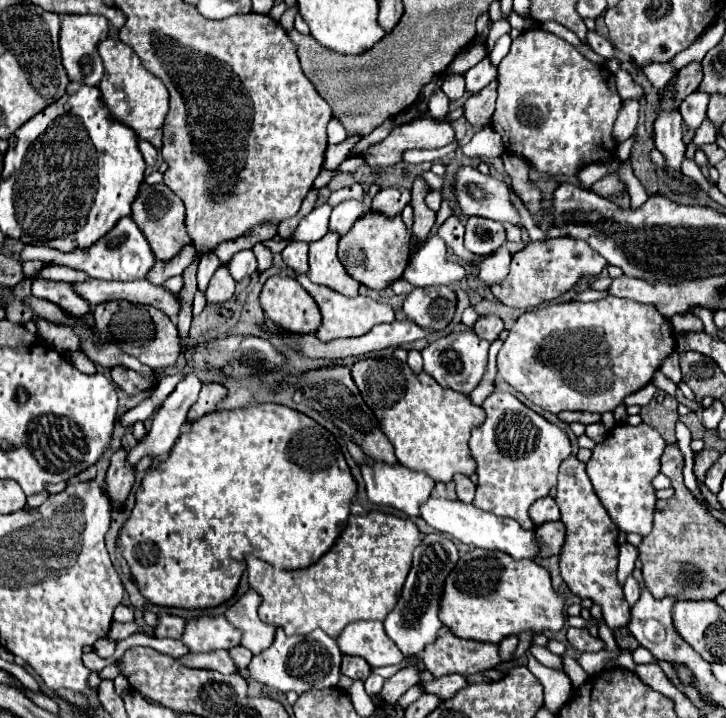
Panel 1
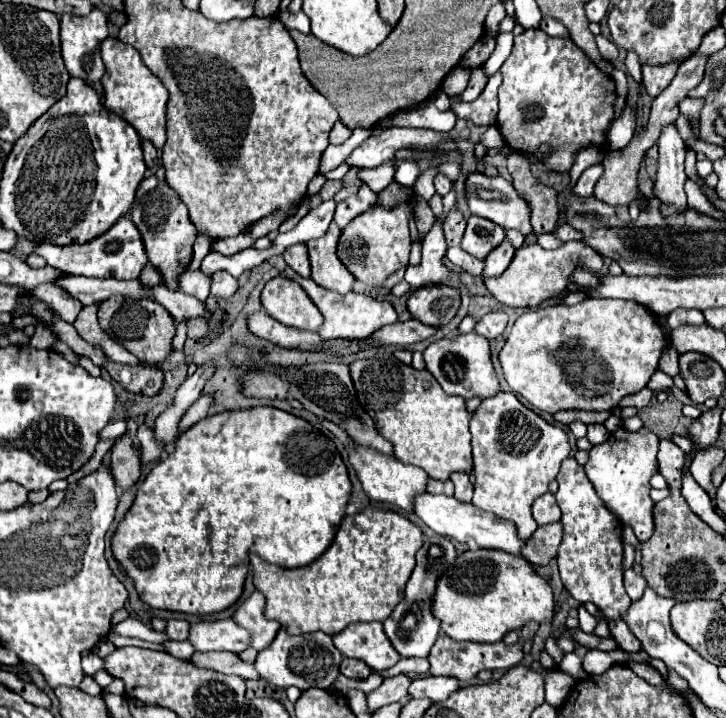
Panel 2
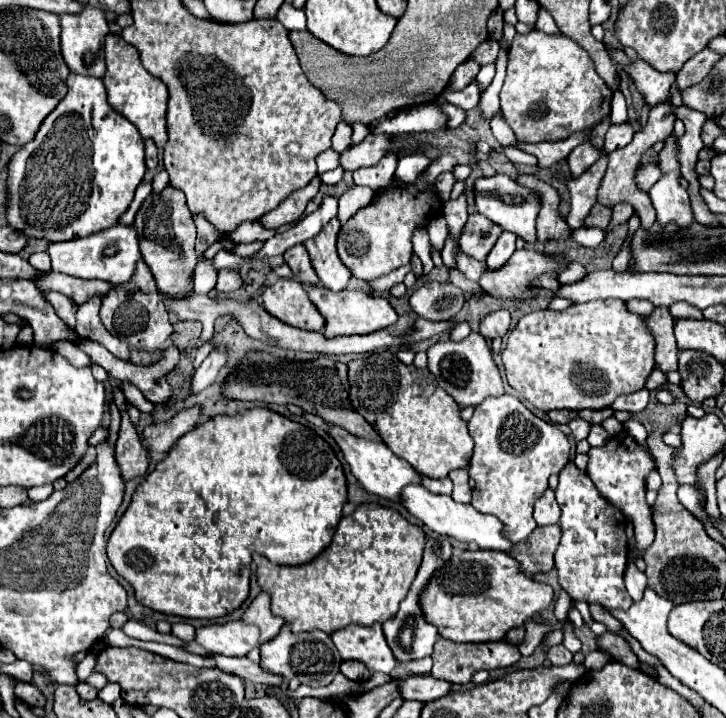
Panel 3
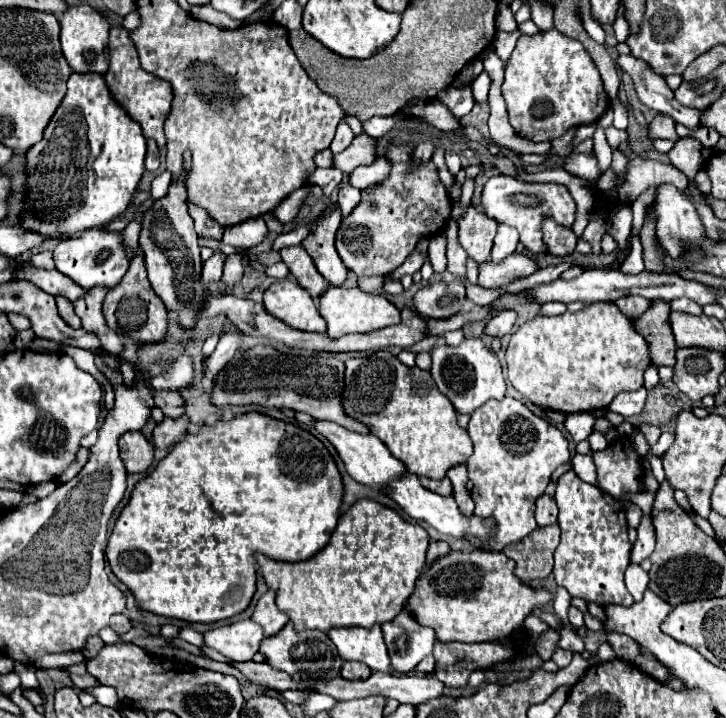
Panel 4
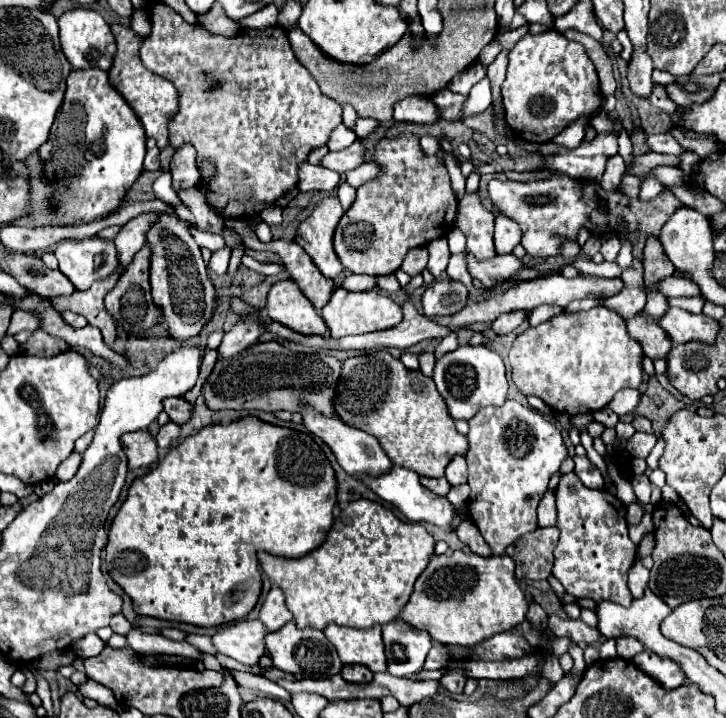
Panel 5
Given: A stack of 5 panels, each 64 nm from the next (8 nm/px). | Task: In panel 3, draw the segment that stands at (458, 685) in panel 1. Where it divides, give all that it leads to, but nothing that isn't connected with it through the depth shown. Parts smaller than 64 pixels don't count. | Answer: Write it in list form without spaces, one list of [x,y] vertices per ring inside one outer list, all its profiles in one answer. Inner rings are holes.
[[[410,676],[398,686],[402,700],[418,700],[430,702],[446,696],[450,692],[450,684],[444,680],[436,680],[432,676]]]

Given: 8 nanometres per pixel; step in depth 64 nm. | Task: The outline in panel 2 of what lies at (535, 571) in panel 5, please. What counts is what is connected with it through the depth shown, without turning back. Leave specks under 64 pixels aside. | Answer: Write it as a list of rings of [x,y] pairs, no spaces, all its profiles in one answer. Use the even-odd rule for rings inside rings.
[[[554,522],[548,526],[538,526],[536,532],[526,540],[520,556],[526,558],[532,566],[546,566],[558,552],[562,542],[562,524]]]

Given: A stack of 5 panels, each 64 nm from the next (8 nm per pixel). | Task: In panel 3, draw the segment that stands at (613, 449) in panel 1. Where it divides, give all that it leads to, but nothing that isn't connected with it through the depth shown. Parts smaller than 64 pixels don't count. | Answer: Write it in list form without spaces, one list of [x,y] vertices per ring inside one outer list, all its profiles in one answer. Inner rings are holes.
[[[620,432],[614,438],[610,438],[606,442],[606,446],[590,448],[588,456],[590,456],[588,476],[592,478],[594,486],[606,500],[610,500],[616,508],[620,508],[626,518],[632,518],[634,540],[636,540],[634,546],[638,552],[644,552],[654,542],[654,522],[650,516],[650,506],[646,504],[646,498],[644,498],[646,476],[650,474],[650,470],[654,470],[650,452],[646,448],[642,448],[630,434]]]

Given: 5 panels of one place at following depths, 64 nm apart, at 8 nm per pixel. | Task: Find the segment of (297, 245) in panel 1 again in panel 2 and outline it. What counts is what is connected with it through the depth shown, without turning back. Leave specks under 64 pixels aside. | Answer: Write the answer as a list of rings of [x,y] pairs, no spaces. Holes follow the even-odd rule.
[[[306,244],[290,246],[282,256],[284,256],[286,264],[294,272],[298,272],[302,278],[310,278],[310,262],[308,262],[308,248],[306,248]]]

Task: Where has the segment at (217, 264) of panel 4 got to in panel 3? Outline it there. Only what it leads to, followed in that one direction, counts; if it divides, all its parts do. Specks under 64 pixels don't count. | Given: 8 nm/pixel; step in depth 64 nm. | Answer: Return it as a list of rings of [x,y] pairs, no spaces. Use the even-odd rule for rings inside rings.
[[[202,260],[194,272],[194,290],[198,294],[208,294],[214,288],[216,278],[218,278],[218,270],[214,268],[214,264],[210,260]]]

